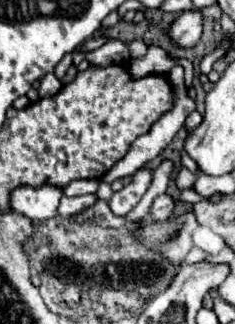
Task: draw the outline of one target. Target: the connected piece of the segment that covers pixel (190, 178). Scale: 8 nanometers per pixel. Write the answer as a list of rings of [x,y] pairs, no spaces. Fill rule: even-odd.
[[[180,167],[178,175],[176,175],[176,185],[180,189],[194,189],[194,183],[196,183],[196,175],[192,171],[188,171],[186,167]]]

